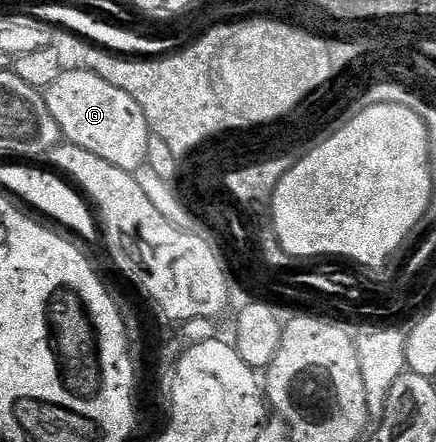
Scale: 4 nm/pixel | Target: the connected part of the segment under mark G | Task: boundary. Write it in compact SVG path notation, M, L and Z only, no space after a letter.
M68 67L43 94L46 107L50 107L50 115L54 115L54 123L58 123L67 144L82 147L90 155L98 155L98 159L106 159L106 163L114 163L114 167L122 167L131 174L147 162L150 130L146 115L114 83L106 83L106 79L85 69Z

